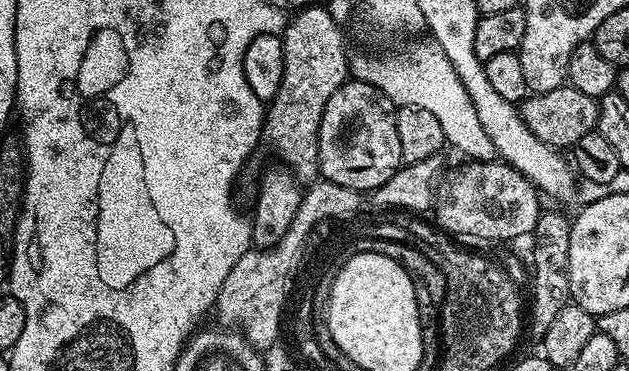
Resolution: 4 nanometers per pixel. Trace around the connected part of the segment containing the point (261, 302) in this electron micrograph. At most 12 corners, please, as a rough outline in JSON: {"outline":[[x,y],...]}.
{"outline":[[321,179],[300,197],[273,248],[226,274],[219,323],[265,350],[280,336],[285,294],[313,220],[348,220],[361,193]]}

